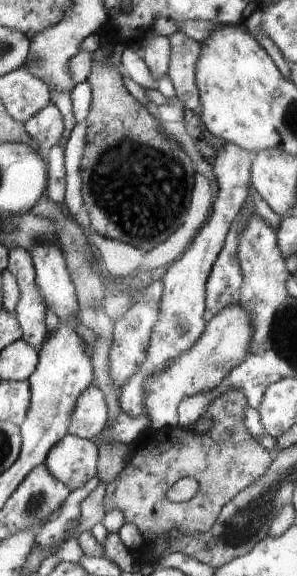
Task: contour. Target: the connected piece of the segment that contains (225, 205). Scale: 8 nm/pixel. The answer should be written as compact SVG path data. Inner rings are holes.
M224 143L220 149L216 149L212 161L212 171L216 178L218 191L216 199L212 203L212 213L208 221L202 225L196 235L191 239L188 247L180 254L178 259L166 269L160 278L162 283L162 299L160 300L158 319L150 331L148 345L144 349L146 359L138 367L138 371L119 389L118 407L120 413L126 413L130 417L138 417L142 413L142 383L148 379L148 375L154 375L156 371L168 367L172 359L178 358L180 353L188 351L192 343L204 331L205 285L206 278L216 256L222 249L228 228L239 214L244 199L248 194L250 154L240 149L234 143Z

